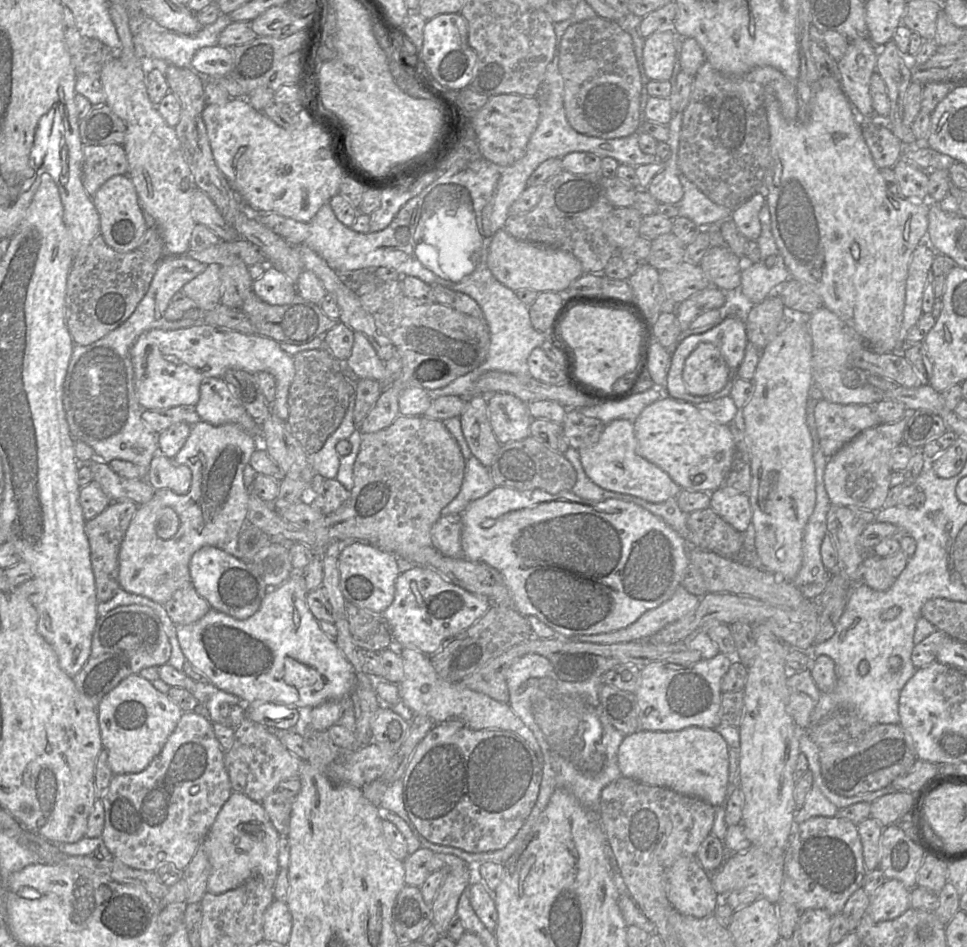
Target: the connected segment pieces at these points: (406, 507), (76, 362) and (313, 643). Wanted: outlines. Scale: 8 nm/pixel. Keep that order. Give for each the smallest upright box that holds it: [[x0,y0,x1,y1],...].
[[334,415,466,566],[63,255,207,479],[177,571,356,708]]

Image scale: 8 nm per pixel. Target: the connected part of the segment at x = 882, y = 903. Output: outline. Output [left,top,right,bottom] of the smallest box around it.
[867,879,910,921]

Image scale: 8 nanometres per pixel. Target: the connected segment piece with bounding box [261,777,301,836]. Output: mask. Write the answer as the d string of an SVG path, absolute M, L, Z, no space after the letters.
M299 778L288 779L279 792L270 793L261 802L279 836L287 836L292 803L301 787Z

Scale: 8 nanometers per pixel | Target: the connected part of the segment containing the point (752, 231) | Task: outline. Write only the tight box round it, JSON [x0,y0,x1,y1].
[730,193,764,241]

